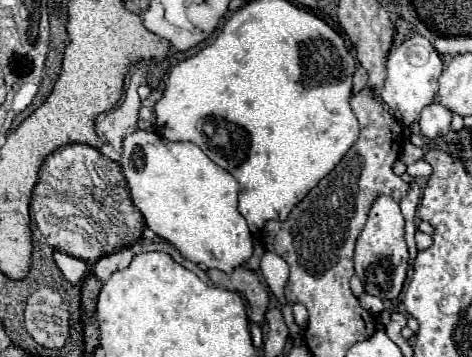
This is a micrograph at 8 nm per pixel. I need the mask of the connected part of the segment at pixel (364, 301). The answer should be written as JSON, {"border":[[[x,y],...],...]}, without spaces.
{"border":[[[363,294],[363,296],[359,298],[359,302],[361,302],[361,306],[363,306],[367,312],[371,312],[371,314],[379,314],[379,312],[383,310],[383,302],[381,302],[377,296]]]}

